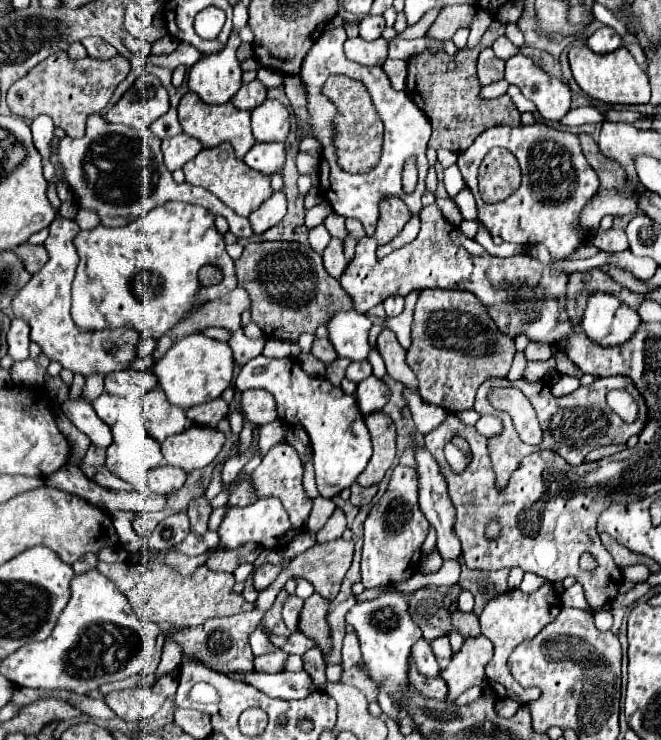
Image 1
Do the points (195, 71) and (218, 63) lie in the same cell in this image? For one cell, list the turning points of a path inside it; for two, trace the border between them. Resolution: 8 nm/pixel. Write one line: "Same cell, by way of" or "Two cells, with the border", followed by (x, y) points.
Same cell, by way of (206, 70)

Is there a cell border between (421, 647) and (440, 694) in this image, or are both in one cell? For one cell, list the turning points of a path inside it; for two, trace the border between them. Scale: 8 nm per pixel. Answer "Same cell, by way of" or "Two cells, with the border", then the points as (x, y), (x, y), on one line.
Two cells, with the border (411, 661), (415, 663), (418, 672), (421, 672), (424, 676), (434, 677), (440, 675)

